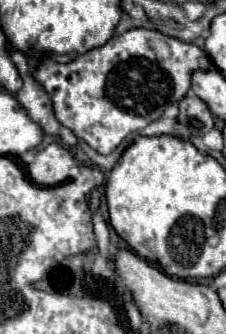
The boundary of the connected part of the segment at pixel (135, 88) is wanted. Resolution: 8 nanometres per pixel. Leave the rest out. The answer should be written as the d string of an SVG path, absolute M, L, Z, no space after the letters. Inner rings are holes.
M130 29L124 35L112 37L106 45L76 57L72 63L60 65L52 59L44 59L34 71L34 77L50 93L58 123L68 127L98 153L108 155L126 135L144 129L156 121L168 105L178 103L190 89L190 73L194 69L210 69L210 59L204 57L202 49L194 43L184 43L158 31ZM154 39L168 45L168 57L160 57L152 51L150 43Z

